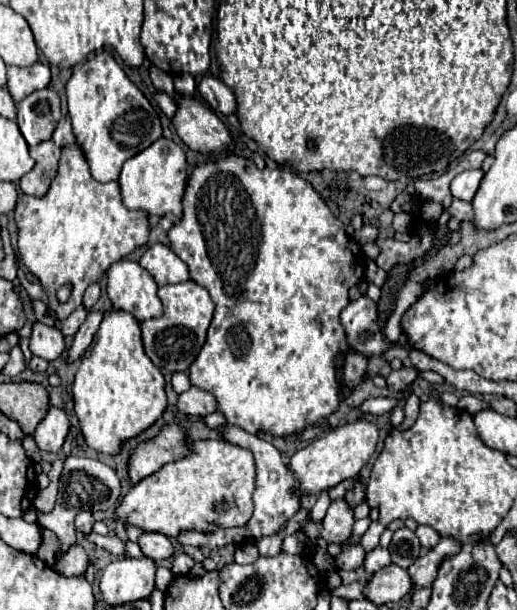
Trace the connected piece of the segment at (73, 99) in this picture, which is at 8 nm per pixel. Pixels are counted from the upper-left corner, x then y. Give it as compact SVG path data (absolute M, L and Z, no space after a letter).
M107 50L73 72L67 82L67 102L73 134L89 160L91 176L99 182L117 180L123 162L161 136L159 114Z

